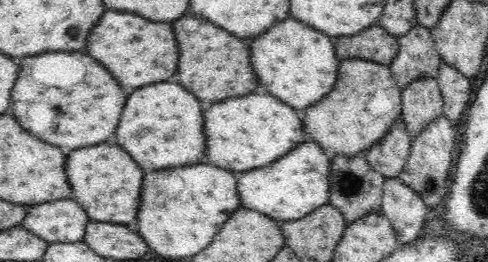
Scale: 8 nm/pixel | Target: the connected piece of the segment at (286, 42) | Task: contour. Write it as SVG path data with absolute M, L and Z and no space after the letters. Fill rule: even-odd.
M286 19L270 27L260 37L256 37L250 43L250 49L252 49L252 65L260 85L270 95L299 112L319 103L324 95L328 95L334 89L340 60L334 50L333 40L324 32L314 30L296 19ZM286 63L310 63L310 65L286 65Z

